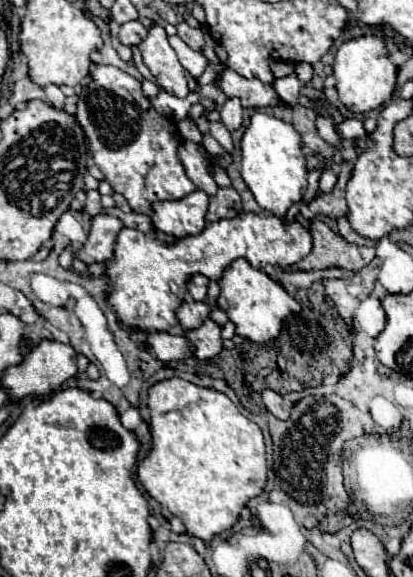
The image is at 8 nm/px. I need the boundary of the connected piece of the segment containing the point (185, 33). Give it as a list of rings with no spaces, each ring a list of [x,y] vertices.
[[[183,21],[183,23],[177,25],[177,31],[179,31],[177,35],[179,35],[191,49],[203,51],[205,39],[203,39],[203,31],[201,31],[201,29],[193,29],[193,27],[189,27],[189,25]]]

